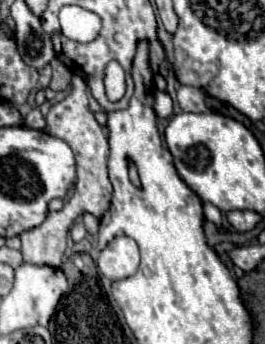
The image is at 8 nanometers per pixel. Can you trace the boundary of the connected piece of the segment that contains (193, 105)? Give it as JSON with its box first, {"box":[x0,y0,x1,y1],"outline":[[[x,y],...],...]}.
{"box":[178,86,208,112],"outline":[[[194,86],[178,88],[178,104],[184,112],[208,112],[208,108],[204,104],[204,92]]]}

